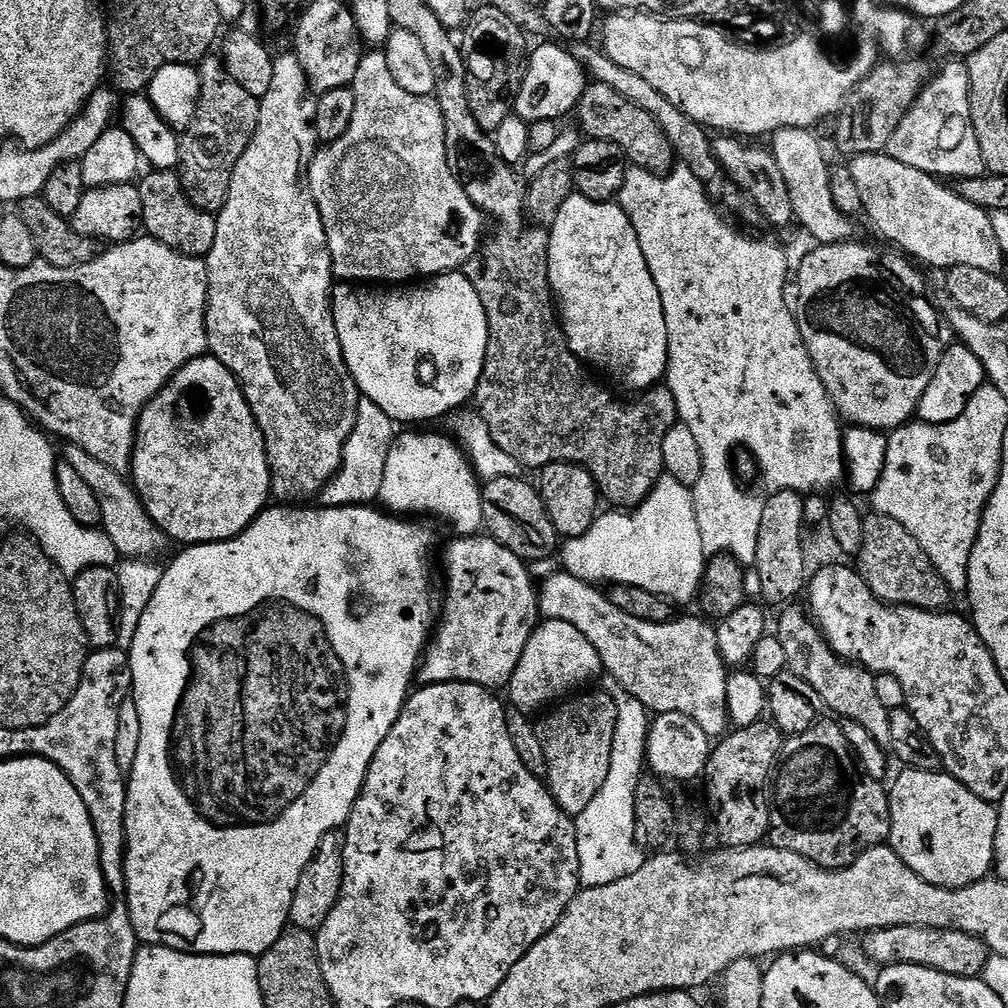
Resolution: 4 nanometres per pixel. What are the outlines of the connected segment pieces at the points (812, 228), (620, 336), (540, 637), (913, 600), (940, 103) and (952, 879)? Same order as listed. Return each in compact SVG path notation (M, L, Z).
M783 128L781 132L775 133L770 140L772 152L776 155L774 165L788 188L794 220L796 216L797 222L816 239L817 245L846 244L855 237L852 235L856 228L849 217L837 211L836 204L832 201L829 168L824 161L824 152L816 141L816 134L807 128Z
M573 194L562 202L558 214L552 220L549 231L548 250L548 278L551 288L551 296L554 301L555 311L558 313L558 323L563 329L565 342L577 361L585 360L588 364L593 364L596 368L601 368L608 376L613 376L624 388L633 388L633 393L640 394L645 390L651 390L665 379L668 370L668 335L666 334L666 320L662 310L662 302L658 294L658 286L654 286L654 278L648 269L646 258L642 254L640 240L634 234L634 228L628 215L620 209L619 203L601 202L591 200L579 194Z
M544 620L532 631L530 642L526 642L526 650L522 650L522 658L507 686L506 695L520 711L517 713L528 714L524 712L536 712L544 707L547 709L563 701L569 694L583 689L580 688L583 684L590 683L601 672L598 652L594 646L590 646L590 642L586 642L582 630L574 630L570 622Z
M879 514L868 516L864 526L864 537L862 538L858 559L855 561L855 571L859 573L860 580L875 594L883 604L903 606L906 608L922 608L925 612L939 612L947 609L950 589L936 568L928 563L925 554L920 549L920 544L902 527L898 522Z
M948 62L933 80L931 77L930 83L916 97L912 108L892 135L888 152L898 162L944 182L959 182L985 175L982 150L978 146L976 131L972 128L968 69L963 63Z
M909 768L901 771L901 776L893 782L892 788L888 792L888 817L890 818L890 830L888 831L887 843L898 854L900 861L906 866L910 866L910 870L914 870L914 874L918 874L918 878L922 878L926 882L930 882L939 888L961 888L962 886L970 886L974 882L985 879L993 871L994 859L996 857L996 817L997 809L993 807L989 801L978 798L974 794L970 794L970 790L966 790L966 786L962 786L962 782L958 782L952 776L943 770L935 772L923 772L917 768Z

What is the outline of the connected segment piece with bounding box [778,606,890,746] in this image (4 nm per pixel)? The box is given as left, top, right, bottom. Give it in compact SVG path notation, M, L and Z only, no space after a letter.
M788 606L781 611L785 612L780 616L778 629L782 650L788 659L787 671L811 686L827 711L829 708L830 711L837 712L841 721L862 726L879 744L886 746L890 734L889 709L884 708L882 702L878 702L876 676L861 665L840 659L825 643L809 613L803 607L792 607L796 606Z

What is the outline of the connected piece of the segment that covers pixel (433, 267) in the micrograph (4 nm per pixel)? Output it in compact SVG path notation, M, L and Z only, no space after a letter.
M368 50L361 55L358 74L354 82L350 85L356 101L354 102L354 118L350 118L350 126L342 138L325 143L324 148L312 160L306 168L306 188L311 193L311 198L318 206L318 214L322 218L324 227L324 238L328 246L328 253L332 259L332 274L340 282L368 282L364 280L377 280L380 286L400 286L405 282L416 282L419 276L431 278L459 269L460 264L464 264L481 247L480 231L486 223L485 217L479 208L476 208L466 198L464 187L460 185L459 179L453 176L448 169L448 159L444 153L446 143L446 125L444 123L444 108L442 104L436 101L432 96L415 96L406 90L402 90L394 82L388 63L384 57L383 51Z

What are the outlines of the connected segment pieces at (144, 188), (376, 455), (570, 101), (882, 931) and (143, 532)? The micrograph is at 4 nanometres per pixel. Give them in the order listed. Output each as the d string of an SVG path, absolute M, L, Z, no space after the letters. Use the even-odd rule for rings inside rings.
M149 171L149 176L138 184L138 191L142 198L143 227L145 233L153 240L182 253L183 256L207 257L212 248L216 233L216 216L195 208L188 201L188 195L180 188L180 178L175 171Z
M361 399L359 403L357 408L355 405L354 419L350 424L348 438L344 441L340 468L337 469L336 475L324 485L318 497L319 503L326 508L371 505L379 494L387 452L391 450L392 443L398 436L397 425L381 408L374 406L374 402Z
M540 44L532 52L528 60L528 69L520 80L520 89L516 92L516 106L514 102L515 115L519 116L525 124L531 126L543 120L563 121L563 116L568 116L577 111L581 98L584 97L584 90L588 87L590 80L585 70L565 49L560 50L559 45Z
M898 926L897 928L878 928L863 937L864 952L876 963L876 966L889 964L909 964L926 966L951 976L979 977L984 970L986 949L982 941L970 934L958 930L938 930L937 928L915 928Z
M79 452L78 462L84 470L82 478L89 483L90 489L97 496L100 507L100 518L105 537L112 540L118 554L125 559L149 559L158 556L158 553L169 547L169 540L152 519L144 511L144 505L140 503L139 496L130 487L129 481L115 468L106 466L94 458L90 458L84 452Z

